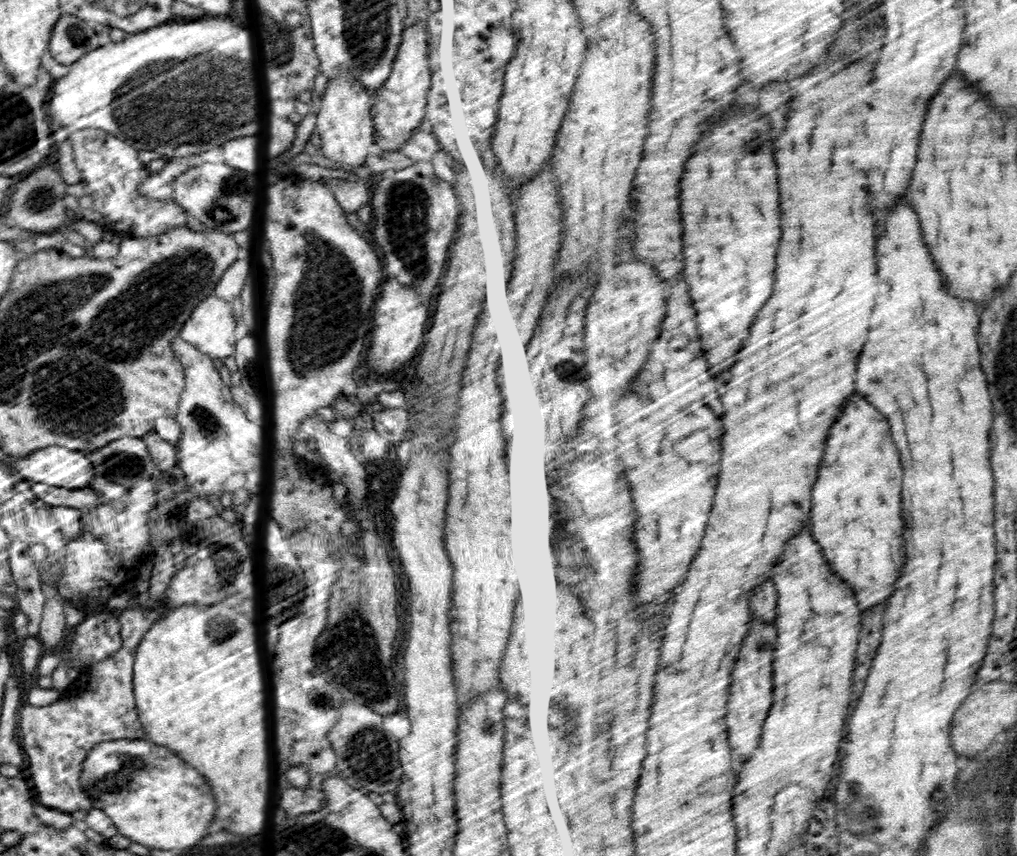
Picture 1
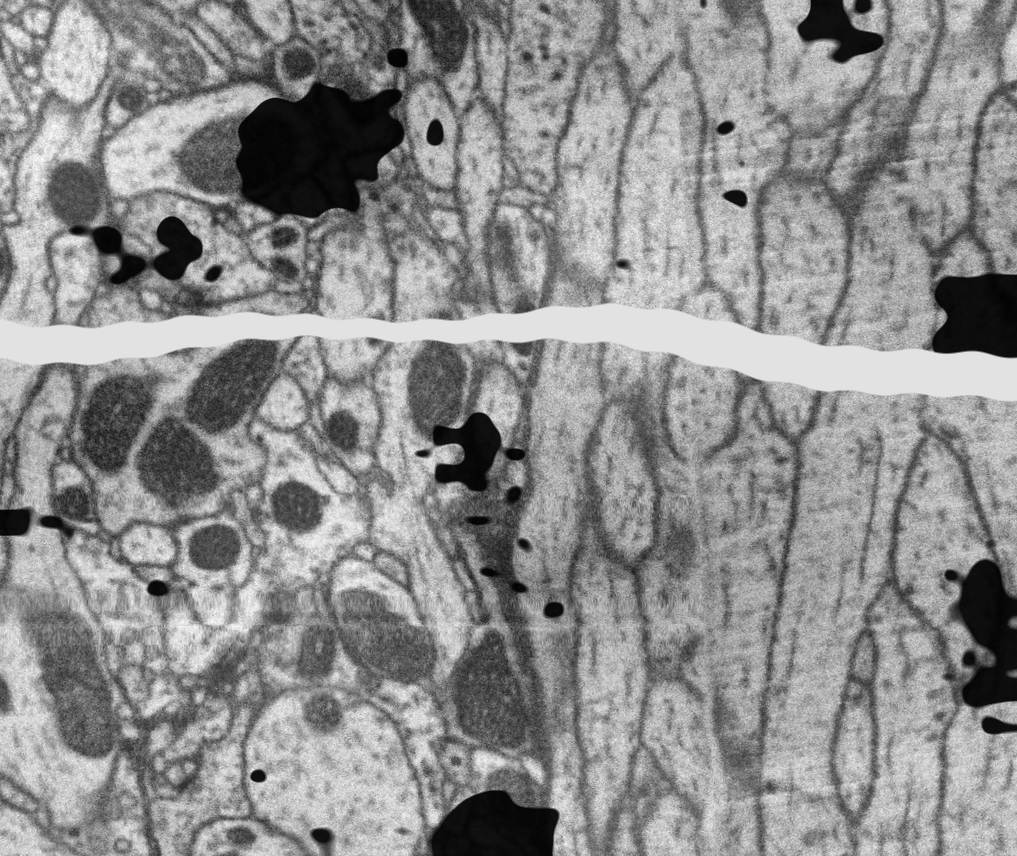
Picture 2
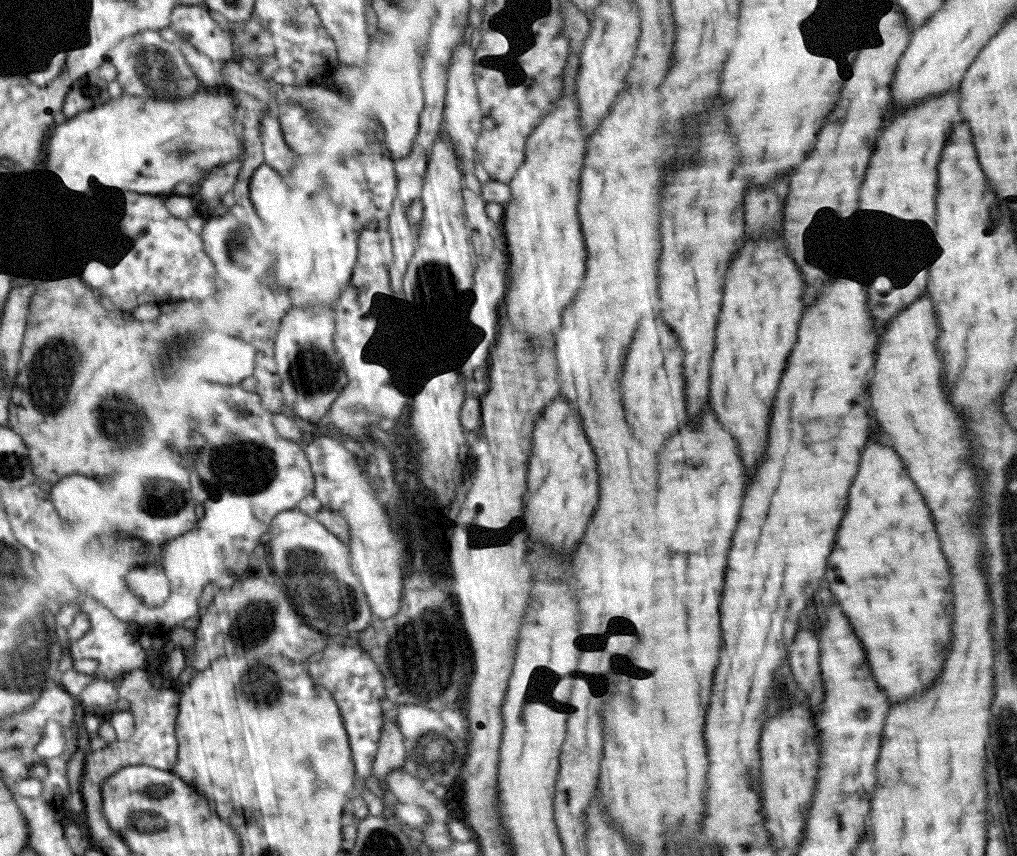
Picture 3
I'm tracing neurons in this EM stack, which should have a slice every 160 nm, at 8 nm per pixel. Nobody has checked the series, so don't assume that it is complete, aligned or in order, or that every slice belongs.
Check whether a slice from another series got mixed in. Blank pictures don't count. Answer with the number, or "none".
none

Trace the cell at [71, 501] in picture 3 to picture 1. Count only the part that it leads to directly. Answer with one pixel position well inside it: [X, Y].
[59, 466]

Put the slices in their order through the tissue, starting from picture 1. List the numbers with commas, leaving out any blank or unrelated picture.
1, 2, 3

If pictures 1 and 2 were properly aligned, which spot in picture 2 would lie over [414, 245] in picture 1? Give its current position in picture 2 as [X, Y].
[512, 273]

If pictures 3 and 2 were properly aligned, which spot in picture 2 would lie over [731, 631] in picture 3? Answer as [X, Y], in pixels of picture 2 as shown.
[788, 655]

